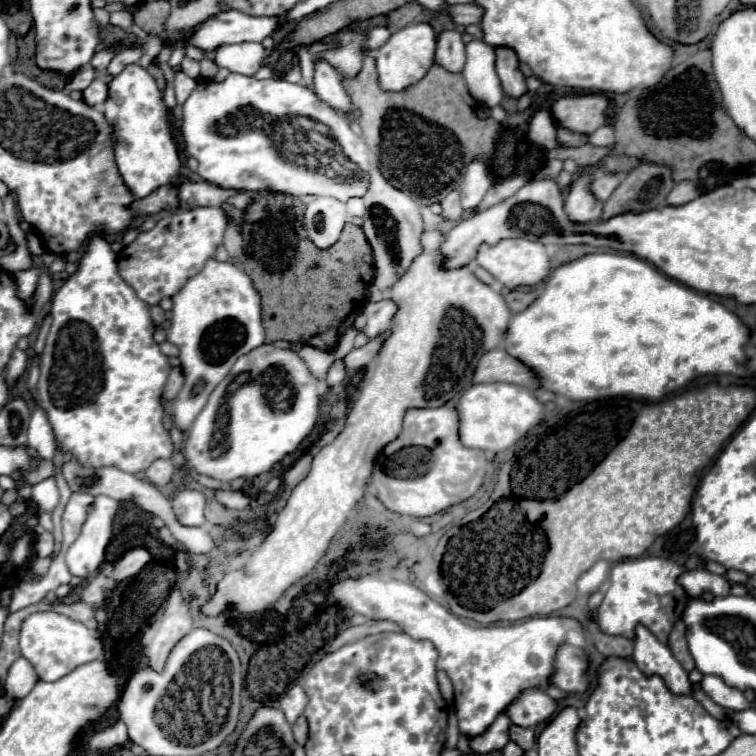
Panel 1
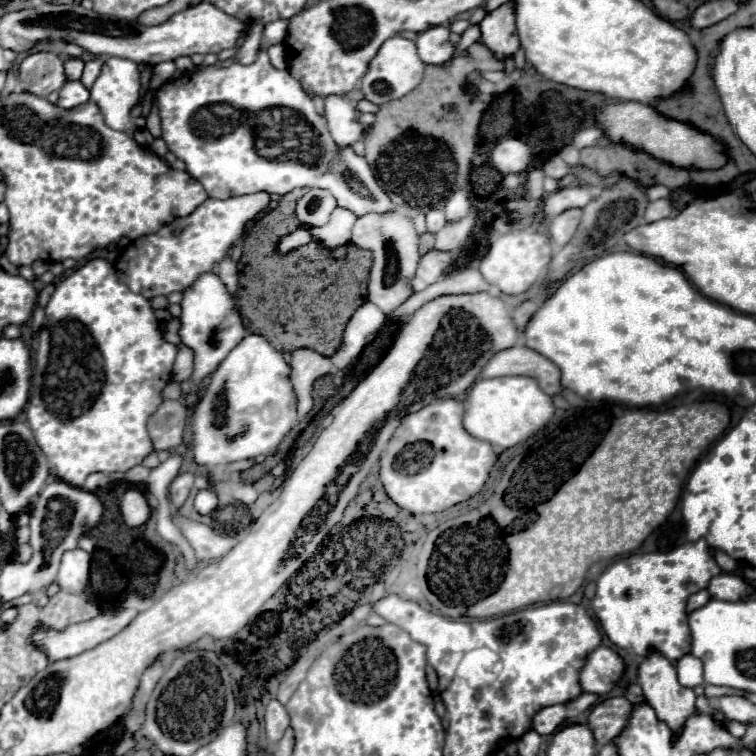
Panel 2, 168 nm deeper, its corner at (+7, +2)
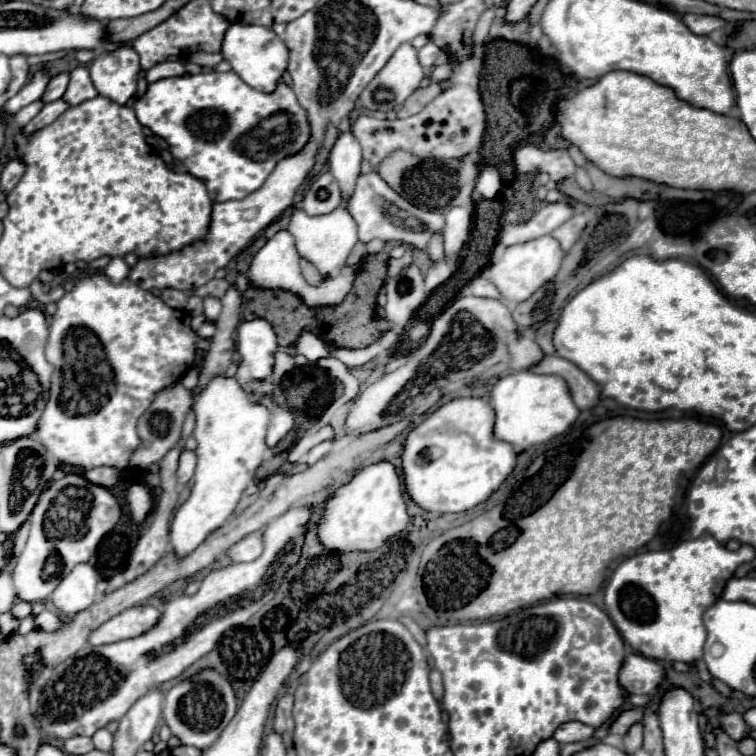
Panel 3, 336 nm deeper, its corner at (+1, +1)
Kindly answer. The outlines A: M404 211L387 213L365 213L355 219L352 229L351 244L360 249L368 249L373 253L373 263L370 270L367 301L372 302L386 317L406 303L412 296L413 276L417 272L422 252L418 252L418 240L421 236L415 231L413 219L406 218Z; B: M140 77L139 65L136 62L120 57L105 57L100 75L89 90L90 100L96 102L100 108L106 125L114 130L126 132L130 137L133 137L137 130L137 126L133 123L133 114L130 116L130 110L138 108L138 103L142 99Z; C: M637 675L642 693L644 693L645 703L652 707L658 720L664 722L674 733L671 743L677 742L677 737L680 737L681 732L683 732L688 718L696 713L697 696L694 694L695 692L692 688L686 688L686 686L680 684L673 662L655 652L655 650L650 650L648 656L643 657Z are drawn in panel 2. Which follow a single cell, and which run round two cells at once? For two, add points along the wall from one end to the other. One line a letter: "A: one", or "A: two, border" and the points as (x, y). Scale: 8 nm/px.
A: one
B: one
C: one

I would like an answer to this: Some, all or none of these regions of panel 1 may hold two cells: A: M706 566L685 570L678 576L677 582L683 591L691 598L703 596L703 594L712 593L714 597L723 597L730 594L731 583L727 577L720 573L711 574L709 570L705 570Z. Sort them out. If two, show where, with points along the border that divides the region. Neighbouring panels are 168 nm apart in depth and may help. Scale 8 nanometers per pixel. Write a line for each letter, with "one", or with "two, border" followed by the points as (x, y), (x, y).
A: one

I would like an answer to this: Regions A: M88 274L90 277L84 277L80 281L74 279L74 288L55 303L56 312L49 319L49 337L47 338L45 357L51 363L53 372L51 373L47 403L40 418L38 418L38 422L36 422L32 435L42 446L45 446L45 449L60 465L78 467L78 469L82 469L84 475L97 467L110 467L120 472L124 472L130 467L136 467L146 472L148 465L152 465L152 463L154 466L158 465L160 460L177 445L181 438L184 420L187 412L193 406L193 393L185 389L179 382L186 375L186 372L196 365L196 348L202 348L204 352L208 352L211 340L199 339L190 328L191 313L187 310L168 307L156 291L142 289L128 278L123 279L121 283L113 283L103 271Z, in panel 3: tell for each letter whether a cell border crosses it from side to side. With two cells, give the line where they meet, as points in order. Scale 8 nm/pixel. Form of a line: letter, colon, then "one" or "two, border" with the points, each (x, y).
A: two, border (178, 383), (164, 388), (137, 420), (137, 433), (141, 442), (129, 459), (130, 466)

